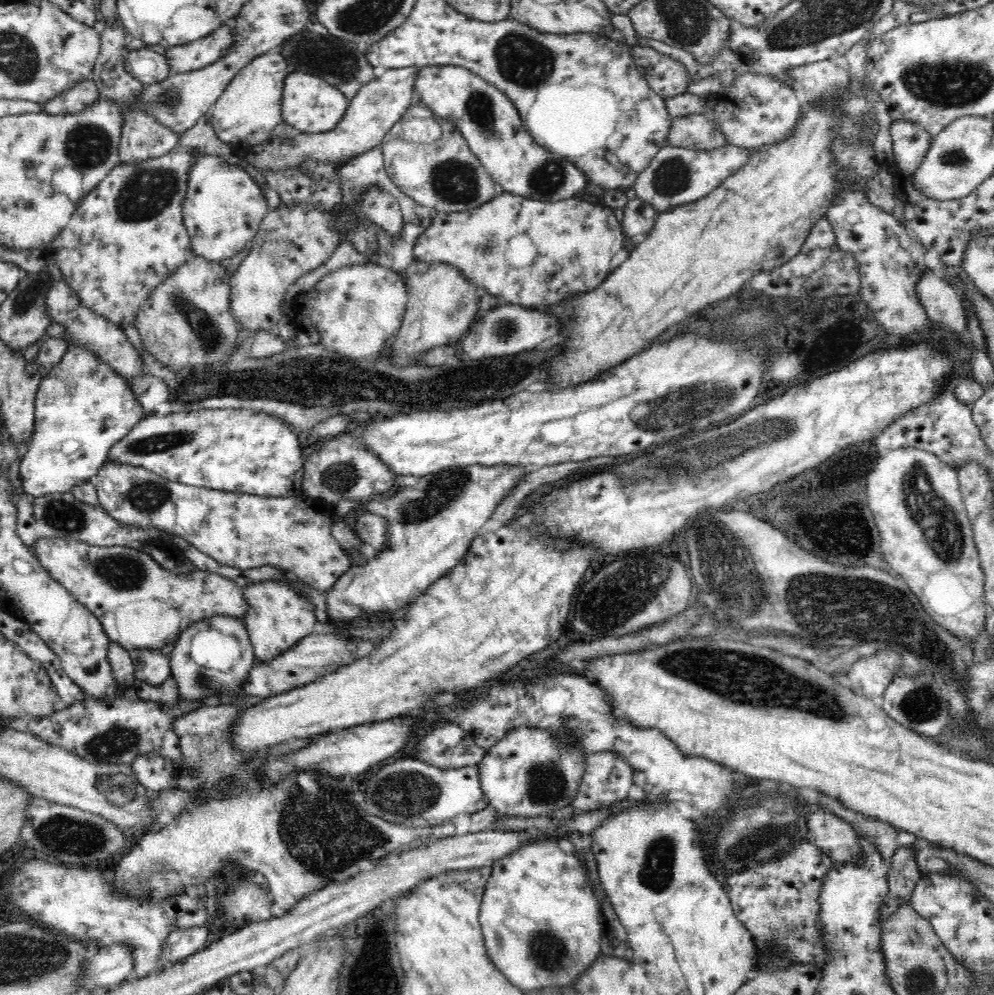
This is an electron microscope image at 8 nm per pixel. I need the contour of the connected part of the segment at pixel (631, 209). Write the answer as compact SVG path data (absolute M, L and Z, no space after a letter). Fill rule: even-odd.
M638 197L628 200L621 222L625 236L632 238L640 234L648 235L655 225L656 212L651 204Z

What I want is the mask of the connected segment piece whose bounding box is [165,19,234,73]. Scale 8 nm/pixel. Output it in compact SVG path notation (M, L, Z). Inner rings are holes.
M234 20L227 21L214 30L212 34L204 36L195 42L166 49L165 58L172 73L187 73L200 70L222 59L234 46Z

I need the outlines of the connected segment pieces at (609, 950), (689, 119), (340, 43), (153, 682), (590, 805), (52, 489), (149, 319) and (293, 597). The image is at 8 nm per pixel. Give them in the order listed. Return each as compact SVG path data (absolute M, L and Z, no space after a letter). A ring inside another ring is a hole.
M609 898L606 904L600 904L600 920L603 928L601 952L633 963L633 951L630 948L627 932L608 902Z
M692 114L671 120L667 144L689 149L711 149L727 144L722 131L708 115Z
M314 22L314 32L302 30L294 33L290 38L286 38L279 48L280 55L286 59L288 73L314 74L343 92L348 102L358 94L358 90L364 84L372 82L377 77L367 56L358 50L358 45L332 36L326 28L316 22Z
M132 649L135 678L150 686L160 686L171 674L171 657L164 655L160 649Z
M598 752L586 758L584 764L584 776L578 788L578 794L570 804L577 812L590 812L590 810L600 810L604 806L612 805L614 802L625 800L630 792L630 786L634 784L634 767L616 752Z
M52 323L46 337L62 337L68 348L60 364L43 377L38 387L34 432L20 462L24 493L34 498L72 493L79 484L89 482L108 462L110 447L146 416L126 379L89 350L71 342L61 324Z
M202 256L195 258L180 268L176 268L154 292L146 298L144 306L136 316L137 328L145 350L162 366L178 372L188 366L218 366L231 360L236 350L238 323L230 308L230 277L218 261L208 261Z
M287 570L282 571L282 573L284 573L284 578L280 582L266 580L266 582L248 584L248 586L242 588L242 593L244 593L249 605L248 612L246 612L243 620L258 662L272 662L276 656L282 656L282 652L296 646L304 636L318 630L315 608L308 601L308 595L305 592L296 592L291 588L291 584L285 582L285 580L296 581L304 589L310 586L301 582Z

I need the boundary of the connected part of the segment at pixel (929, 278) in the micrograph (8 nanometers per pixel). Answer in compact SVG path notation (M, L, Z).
M926 268L917 282L915 291L930 321L939 322L947 330L958 334L962 334L966 330L967 314L965 313L962 296L956 293L954 286L946 281L944 277L940 278L940 276L932 273L931 269Z

